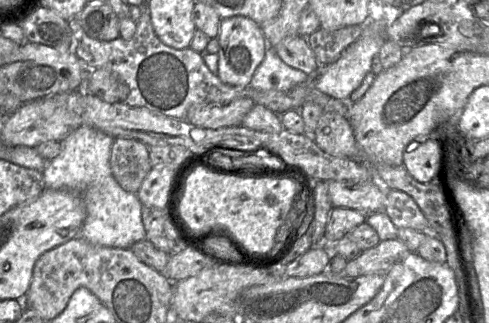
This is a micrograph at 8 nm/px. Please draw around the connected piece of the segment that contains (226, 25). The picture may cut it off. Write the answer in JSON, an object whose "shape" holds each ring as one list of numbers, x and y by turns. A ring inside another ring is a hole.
{"shape":[[245,16,222,18,218,34,219,60,217,76,226,84,248,86,257,67,264,59,267,50,267,40,261,26]]}

